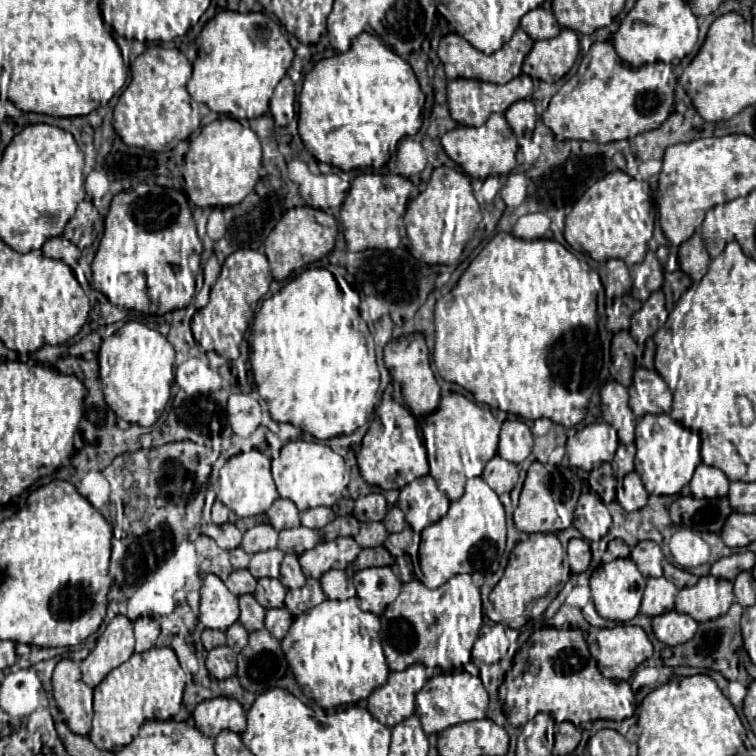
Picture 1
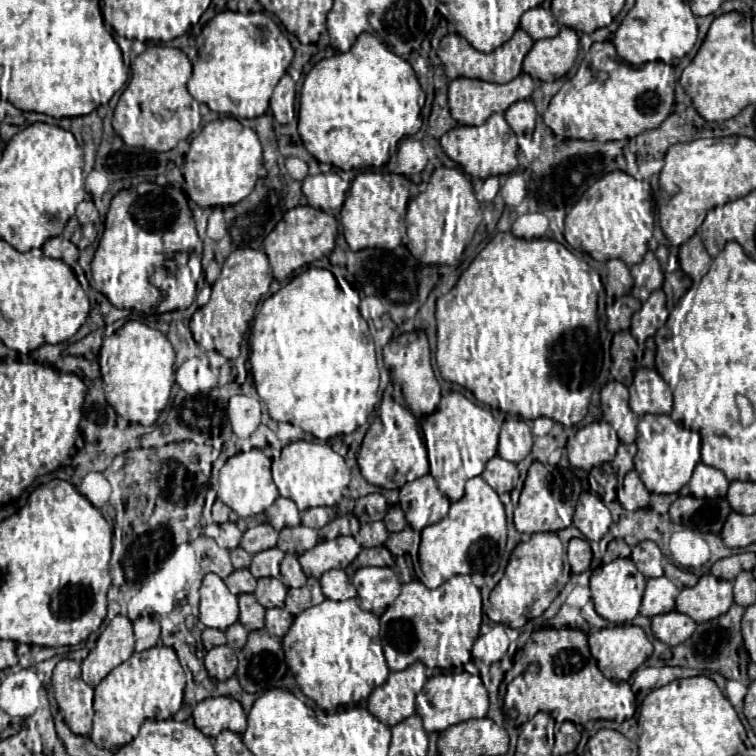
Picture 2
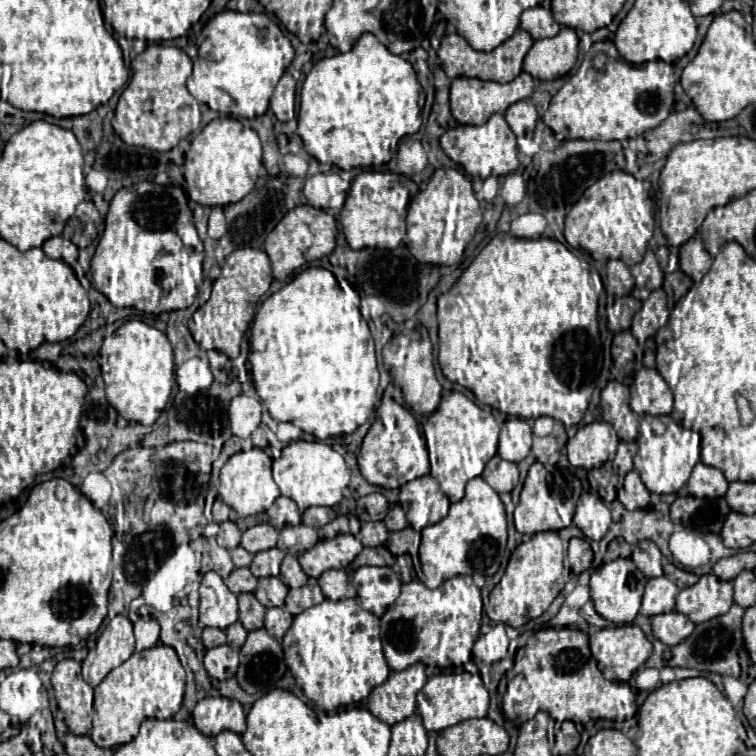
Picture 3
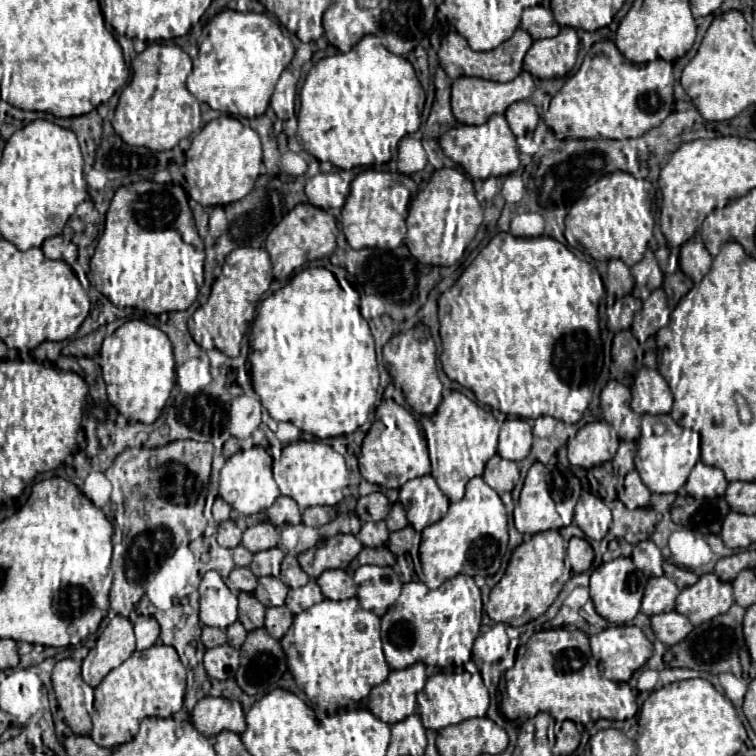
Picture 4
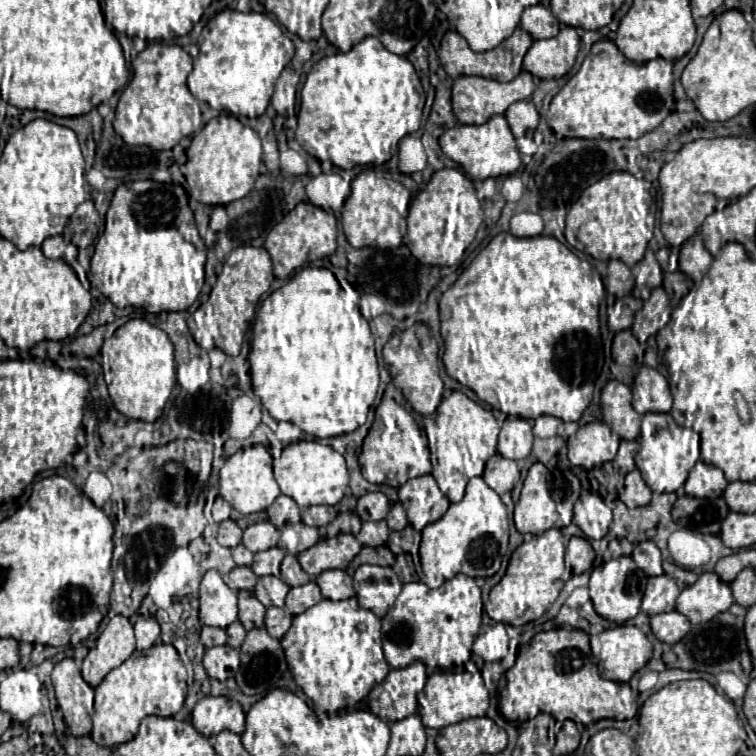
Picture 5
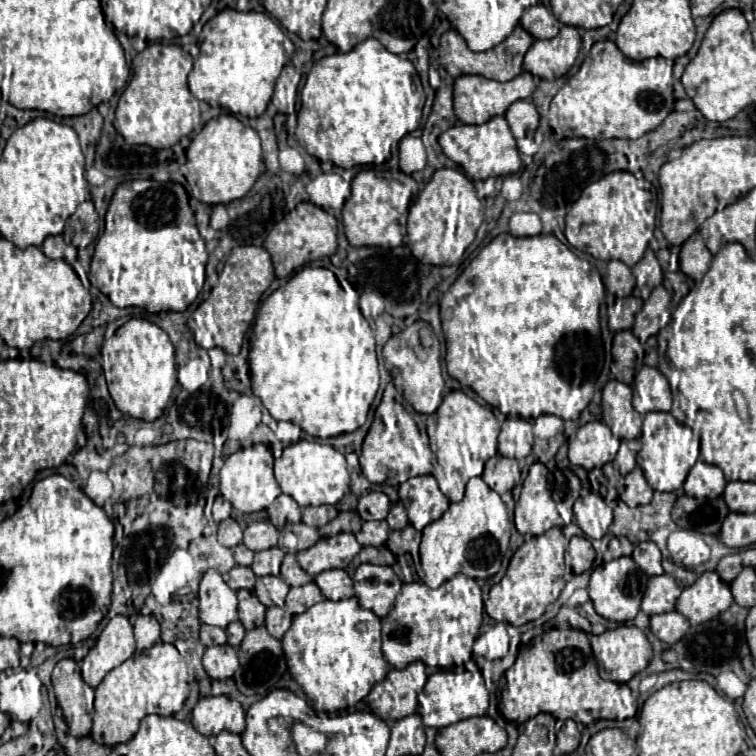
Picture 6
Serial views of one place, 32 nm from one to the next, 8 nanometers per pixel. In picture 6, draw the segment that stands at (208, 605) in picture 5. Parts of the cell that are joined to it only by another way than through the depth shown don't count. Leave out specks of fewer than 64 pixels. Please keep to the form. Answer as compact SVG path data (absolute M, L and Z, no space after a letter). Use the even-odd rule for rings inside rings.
M208 570L198 590L199 619L204 624L226 628L236 620L236 592L228 588L222 574Z

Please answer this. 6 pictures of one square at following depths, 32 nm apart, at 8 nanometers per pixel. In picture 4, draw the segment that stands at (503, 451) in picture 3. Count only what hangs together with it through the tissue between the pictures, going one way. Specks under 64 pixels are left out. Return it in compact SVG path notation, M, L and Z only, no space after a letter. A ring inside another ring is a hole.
M506 420L500 430L498 454L506 460L520 462L530 454L532 428L526 420Z

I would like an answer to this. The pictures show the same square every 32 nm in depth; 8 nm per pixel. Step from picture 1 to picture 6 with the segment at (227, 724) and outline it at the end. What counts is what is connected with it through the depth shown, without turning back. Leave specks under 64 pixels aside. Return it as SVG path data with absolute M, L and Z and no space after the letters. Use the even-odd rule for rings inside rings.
M206 696L196 702L192 724L204 736L216 736L222 730L240 734L244 730L244 710L238 700L228 696Z

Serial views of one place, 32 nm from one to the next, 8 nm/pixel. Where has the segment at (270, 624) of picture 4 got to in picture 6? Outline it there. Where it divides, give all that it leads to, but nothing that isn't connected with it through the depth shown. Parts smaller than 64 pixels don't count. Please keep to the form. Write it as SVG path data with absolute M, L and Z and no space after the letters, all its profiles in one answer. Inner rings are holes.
M270 606L266 610L266 628L272 636L276 636L278 640L286 634L286 630L292 624L292 614L286 608L280 606Z

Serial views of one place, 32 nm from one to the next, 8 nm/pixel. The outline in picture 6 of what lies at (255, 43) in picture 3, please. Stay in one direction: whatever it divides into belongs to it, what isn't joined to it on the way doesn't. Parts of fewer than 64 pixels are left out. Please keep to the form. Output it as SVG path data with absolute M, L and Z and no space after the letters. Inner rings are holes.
M222 10L203 27L199 38L200 53L194 70L188 74L190 92L214 108L238 116L256 118L264 114L280 70L292 60L296 50L280 26L262 12Z

